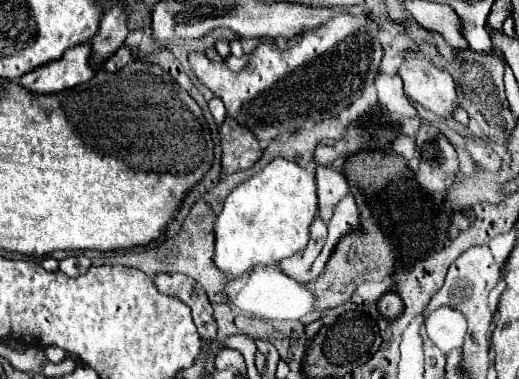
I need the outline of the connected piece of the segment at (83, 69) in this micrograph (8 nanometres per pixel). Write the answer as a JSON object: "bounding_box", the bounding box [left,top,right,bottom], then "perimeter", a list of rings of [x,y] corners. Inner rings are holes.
{"bounding_box":[20,43,94,95],"perimeter":[[[90,43],[68,49],[60,61],[52,61],[28,75],[20,77],[20,85],[32,95],[52,95],[64,89],[72,89],[94,77],[90,65]]]}

